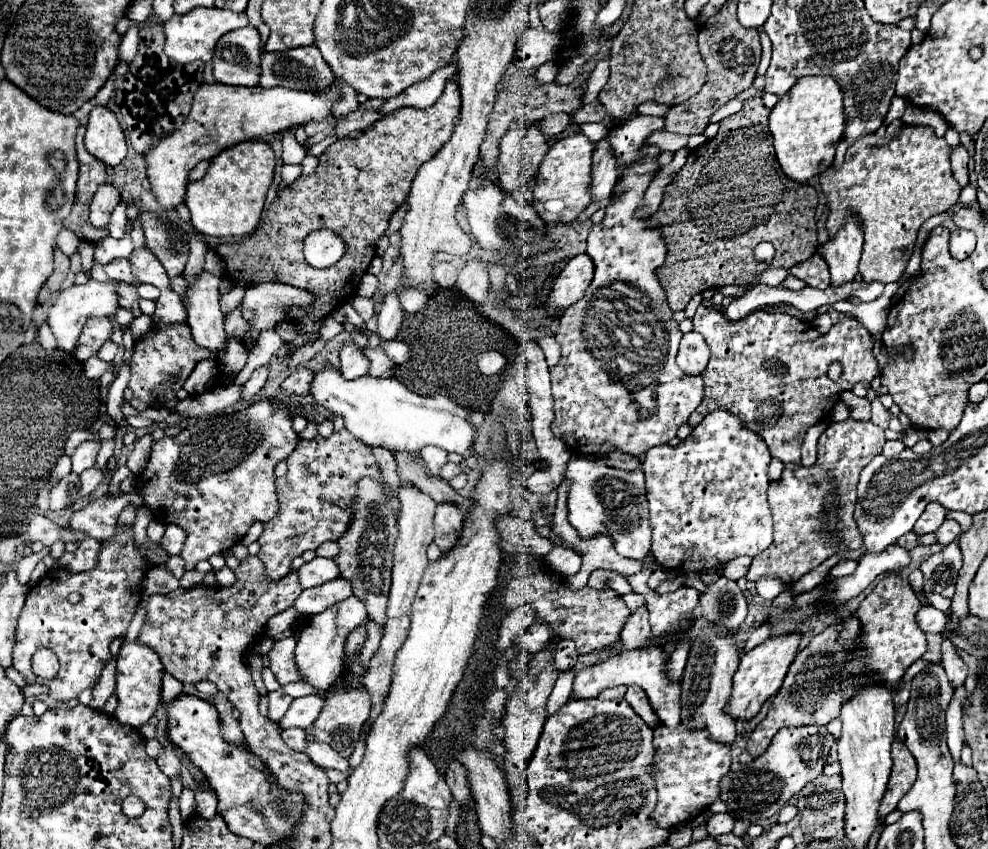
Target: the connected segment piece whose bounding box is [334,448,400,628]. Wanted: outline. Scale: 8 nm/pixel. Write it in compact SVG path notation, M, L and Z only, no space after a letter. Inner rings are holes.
M374 448L374 456L380 464L382 478L386 480L392 498L384 496L384 488L374 482L372 478L364 478L358 482L358 498L354 502L354 518L350 524L350 530L338 540L340 554L334 558L334 562L340 568L340 576L352 582L354 596L366 606L370 620L374 620L380 628L386 624L386 600L390 592L390 574L392 574L392 550L394 540L398 536L398 512L400 512L400 500L396 496L396 488L400 484L400 478L396 474L396 460L390 450L386 448Z

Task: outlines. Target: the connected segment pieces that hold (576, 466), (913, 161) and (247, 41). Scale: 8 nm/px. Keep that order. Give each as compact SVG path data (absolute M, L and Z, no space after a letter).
M572 456L564 480L572 482L568 496L568 522L578 530L580 538L588 540L596 534L604 534L612 538L612 544L620 556L638 560L642 562L642 570L650 570L652 562L646 560L652 550L644 472L626 472L610 468L602 464L602 460L594 460L590 456Z
M910 126L910 130L900 130L900 134L894 138L878 138L878 134L858 138L856 144L846 150L846 160L840 170L828 168L824 174L820 174L820 186L830 206L830 218L826 222L828 236L834 236L844 226L850 210L858 212L864 224L864 252L860 274L866 282L882 284L900 280L912 256L920 226L930 216L946 212L952 204L958 202L960 196L960 186L950 170L950 148L946 140L938 138L930 126Z
M254 26L238 28L234 32L228 32L218 40L218 48L214 48L214 78L220 84L232 84L232 86L260 86L258 74L260 74L260 54L262 54L262 40Z

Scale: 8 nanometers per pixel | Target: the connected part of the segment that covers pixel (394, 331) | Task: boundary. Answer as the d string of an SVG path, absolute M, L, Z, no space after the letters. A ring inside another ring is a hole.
M390 292L384 298L382 310L378 312L376 334L380 336L380 340L396 340L402 318L404 318L404 310L402 310L402 306L398 302L398 296L396 296L396 292Z

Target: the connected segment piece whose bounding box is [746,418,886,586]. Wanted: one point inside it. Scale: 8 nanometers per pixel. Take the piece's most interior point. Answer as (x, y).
(800, 544)

